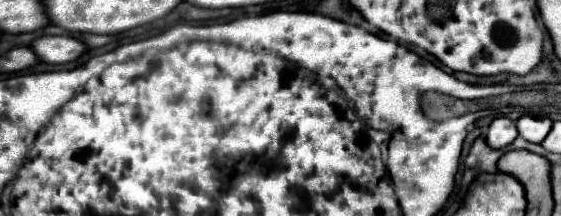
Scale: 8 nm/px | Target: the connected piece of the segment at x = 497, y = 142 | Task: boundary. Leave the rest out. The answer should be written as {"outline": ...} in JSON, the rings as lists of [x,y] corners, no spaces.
{"outline":[[[499,116],[491,122],[489,126],[489,134],[487,134],[487,144],[493,148],[503,148],[507,144],[511,144],[517,138],[517,126],[511,118],[507,116]]]}

